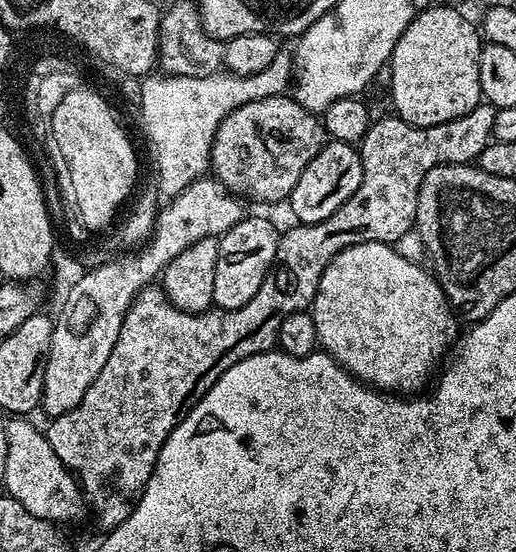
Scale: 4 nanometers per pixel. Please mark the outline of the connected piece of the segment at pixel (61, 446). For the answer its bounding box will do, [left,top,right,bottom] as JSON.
[44,103,495,530]

